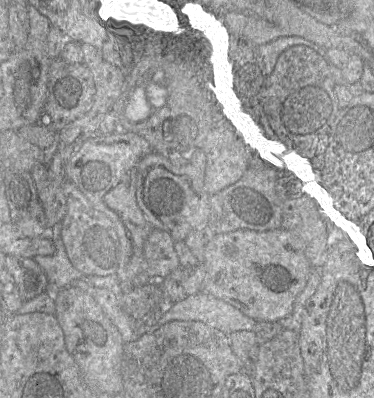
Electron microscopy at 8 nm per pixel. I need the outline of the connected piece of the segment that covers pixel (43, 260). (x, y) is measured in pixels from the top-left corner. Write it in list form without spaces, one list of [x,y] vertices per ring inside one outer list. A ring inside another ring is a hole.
[[[62,222],[52,226],[52,240],[55,252],[51,255],[37,255],[33,259],[44,270],[49,286],[48,290],[56,292],[59,289],[70,286],[75,281],[86,278],[71,262],[63,241]]]

